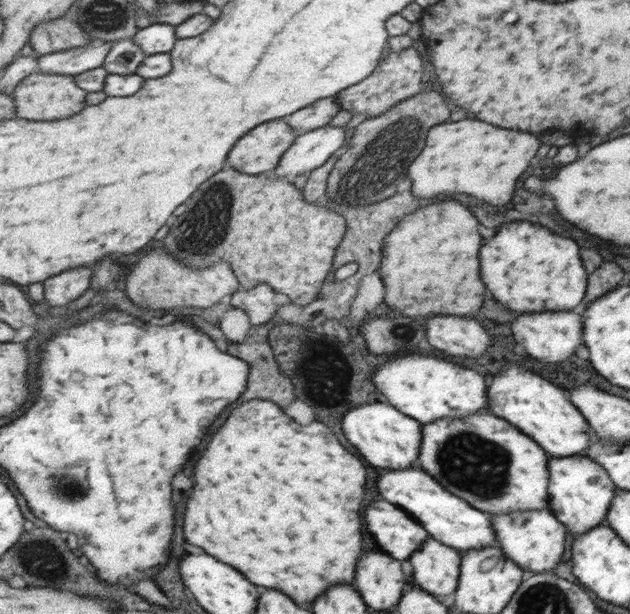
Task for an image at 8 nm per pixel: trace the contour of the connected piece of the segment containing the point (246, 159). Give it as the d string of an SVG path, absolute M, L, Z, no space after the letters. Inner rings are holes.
M284 118L264 122L243 138L231 154L231 164L235 170L248 175L264 175L278 166L281 155L299 136Z

